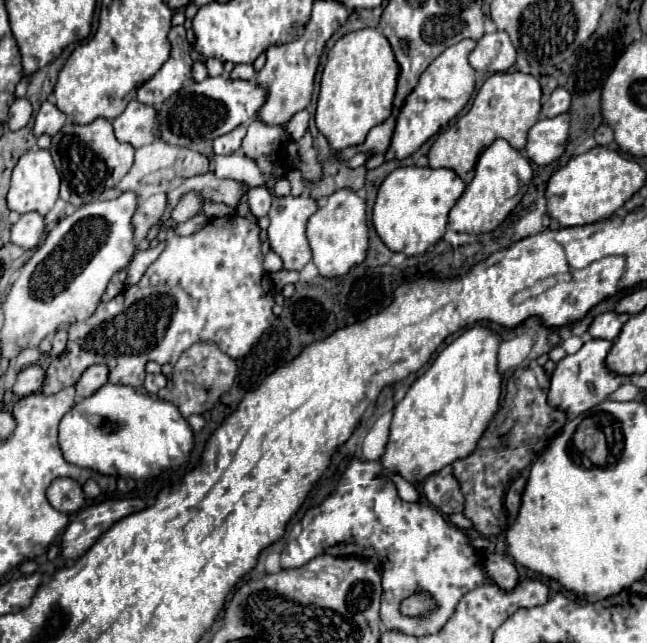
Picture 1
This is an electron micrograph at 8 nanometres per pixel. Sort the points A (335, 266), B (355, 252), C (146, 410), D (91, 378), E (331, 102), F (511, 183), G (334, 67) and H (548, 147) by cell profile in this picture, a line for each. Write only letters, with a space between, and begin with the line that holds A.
A B
C
D
E G
F
H

